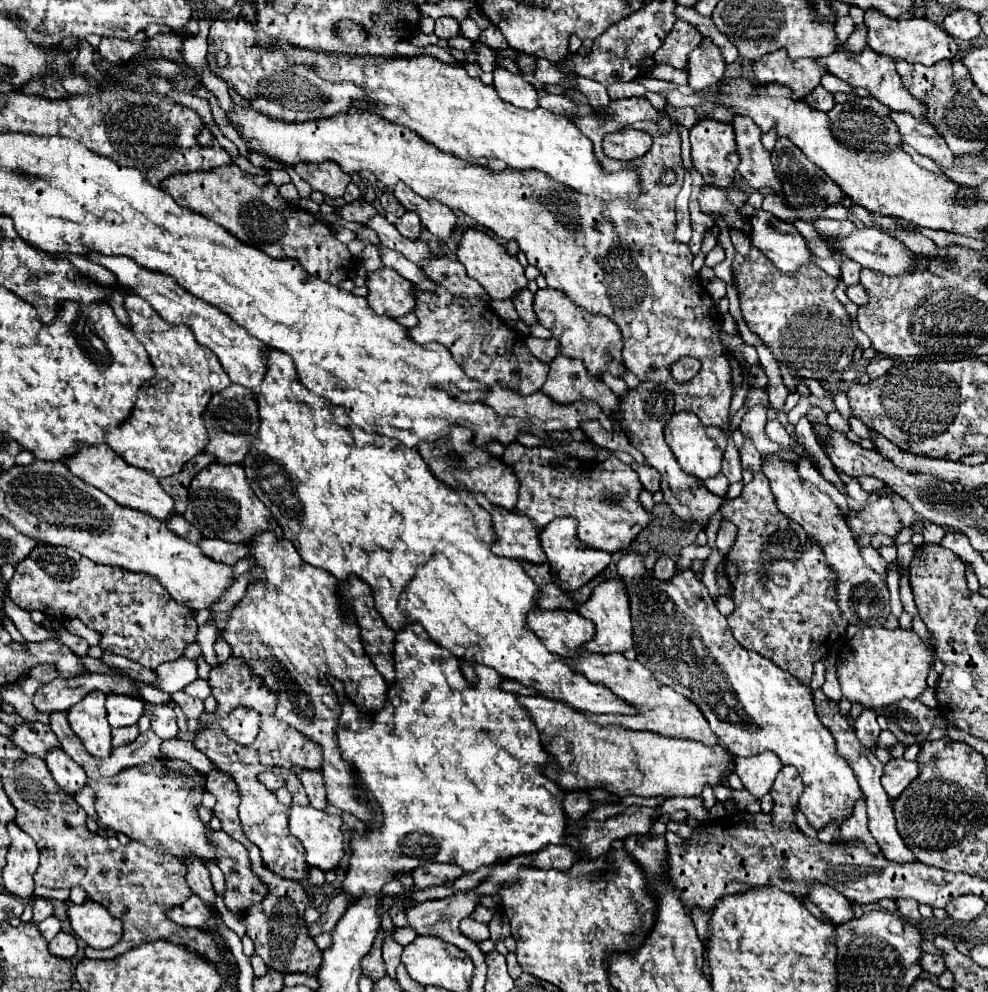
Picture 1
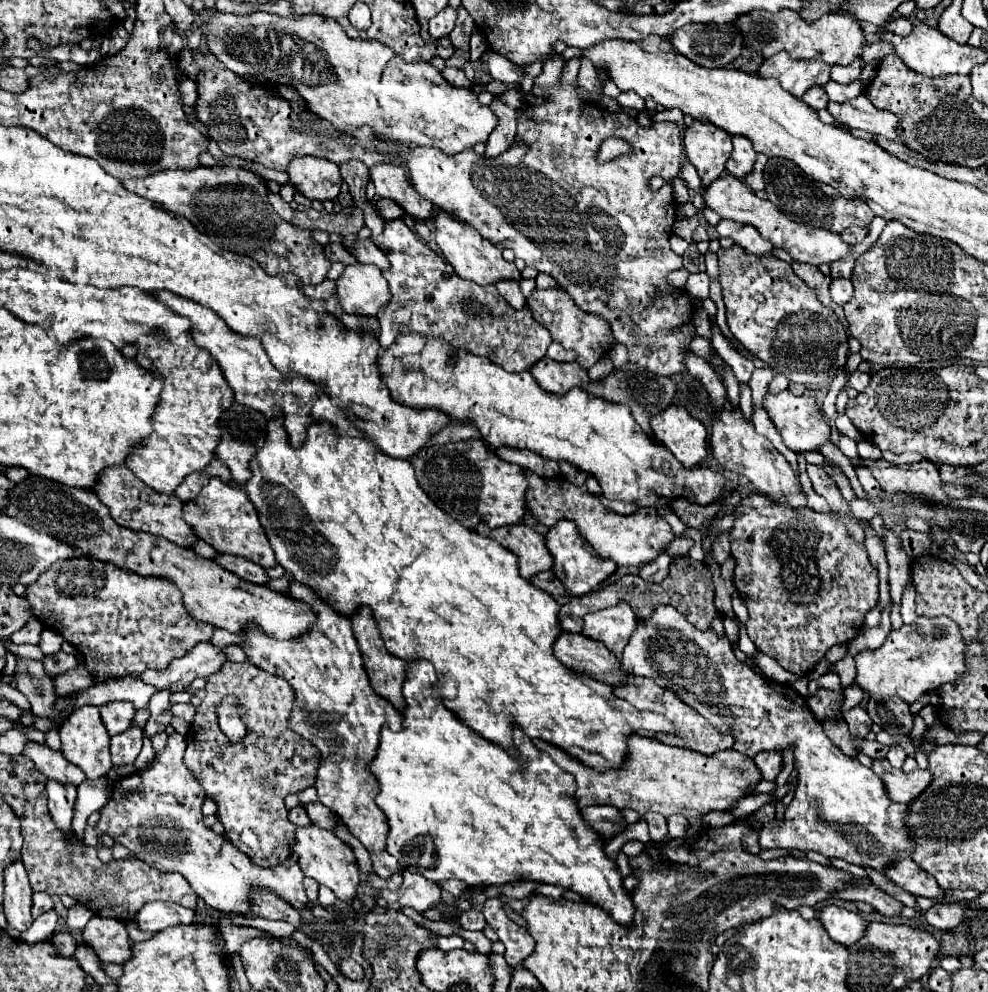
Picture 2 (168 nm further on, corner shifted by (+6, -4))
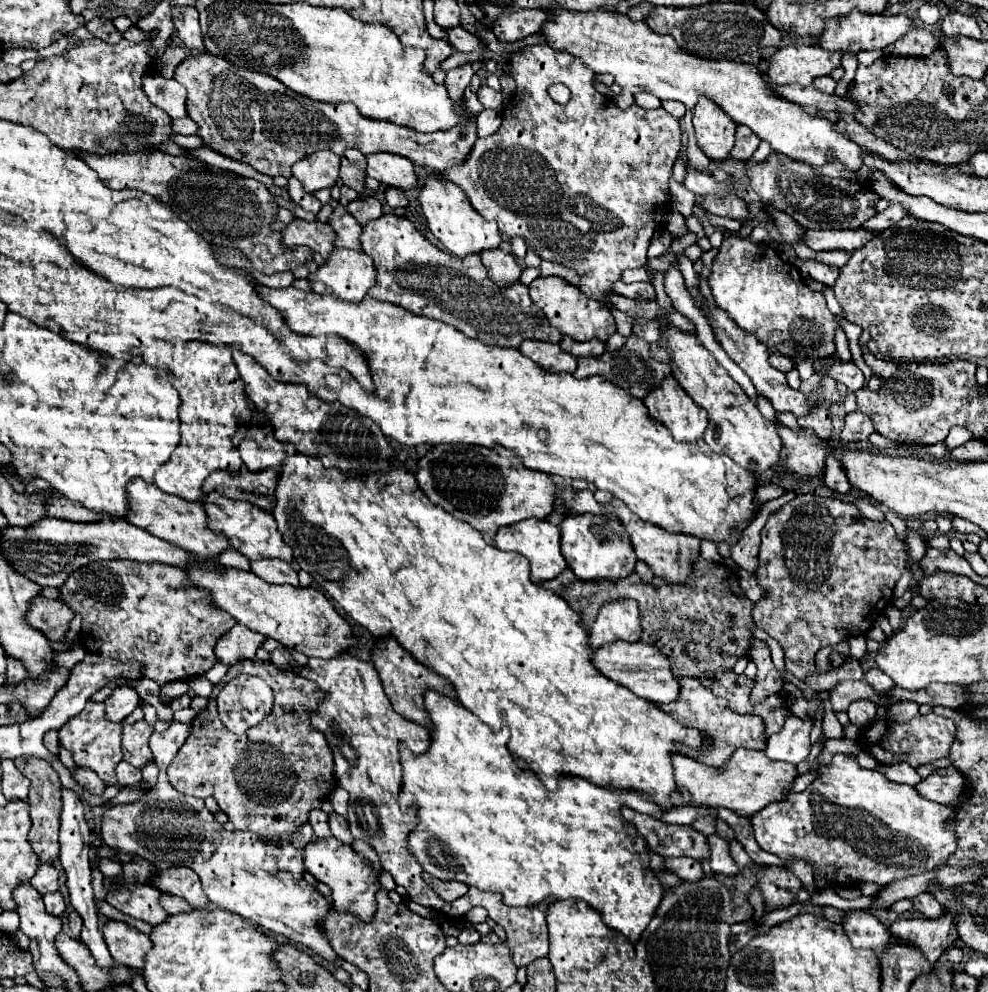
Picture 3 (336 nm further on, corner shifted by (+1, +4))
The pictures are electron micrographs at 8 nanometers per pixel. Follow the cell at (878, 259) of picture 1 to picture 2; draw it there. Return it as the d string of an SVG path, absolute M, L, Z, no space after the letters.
M731 175L719 177L717 181L713 181L713 185L709 185L705 189L703 197L705 197L707 207L713 209L715 213L719 213L723 219L731 219L731 221L753 225L767 241L771 241L775 247L787 251L795 261L811 263L811 265L833 263L833 261L839 261L839 259L847 257L851 253L851 249L853 249L853 245L847 243L847 241L843 241L841 235L837 235L837 233L829 233L827 229L807 227L803 223L797 223L797 221L789 219L769 199L759 199L747 187L747 183L743 183L737 177L731 177Z

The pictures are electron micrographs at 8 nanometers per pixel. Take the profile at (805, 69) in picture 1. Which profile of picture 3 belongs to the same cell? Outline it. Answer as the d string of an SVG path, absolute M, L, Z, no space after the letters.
M820 45L780 47L770 59L768 75L778 85L810 85L816 77L830 75L840 67L842 53L822 49Z

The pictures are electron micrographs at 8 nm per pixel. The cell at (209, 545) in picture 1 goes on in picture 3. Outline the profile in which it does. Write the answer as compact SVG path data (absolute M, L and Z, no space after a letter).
M256 561L252 563L252 571L268 583L290 583L294 587L300 587L298 571L286 561Z

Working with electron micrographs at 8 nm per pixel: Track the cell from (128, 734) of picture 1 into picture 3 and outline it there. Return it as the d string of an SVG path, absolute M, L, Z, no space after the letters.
M138 721L134 725L126 725L122 733L122 753L124 761L142 769L146 763L154 761L154 755L148 747L148 739L154 733L154 727L146 721Z

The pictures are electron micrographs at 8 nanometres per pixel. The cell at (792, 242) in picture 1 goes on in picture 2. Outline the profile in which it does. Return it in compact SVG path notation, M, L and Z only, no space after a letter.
M721 219L717 225L717 233L721 237L731 237L737 245L741 245L751 255L773 253L773 249L775 249L773 245L769 245L769 241L765 241L761 237L761 233L757 233L757 229L753 229L753 225Z

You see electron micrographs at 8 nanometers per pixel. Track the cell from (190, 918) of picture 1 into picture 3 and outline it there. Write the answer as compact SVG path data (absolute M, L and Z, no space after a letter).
M142 885L134 891L118 887L114 891L108 891L106 897L106 901L120 913L132 919L142 919L150 925L158 925L168 917L168 913L160 907L158 899L160 899L160 891L152 885Z

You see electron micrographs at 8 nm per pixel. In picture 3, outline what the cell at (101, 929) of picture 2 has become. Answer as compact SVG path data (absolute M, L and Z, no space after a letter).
M108 921L102 933L114 961L132 969L144 967L144 957L148 949L152 949L152 941L148 935L140 933L136 927L124 921Z

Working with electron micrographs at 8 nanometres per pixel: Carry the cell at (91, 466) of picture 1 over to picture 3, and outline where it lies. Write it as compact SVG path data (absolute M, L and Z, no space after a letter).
M134 481L130 485L130 505L134 505L134 513L126 517L130 523L134 523L140 529L146 529L150 535L160 537L164 541L170 541L188 553L194 553L198 557L216 557L224 553L230 543L222 533L214 533L208 527L208 515L202 505L184 501L182 497L174 497L168 493L162 493L156 485L146 485L144 481Z

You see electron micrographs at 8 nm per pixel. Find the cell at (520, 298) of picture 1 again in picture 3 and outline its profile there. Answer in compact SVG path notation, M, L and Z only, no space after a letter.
M486 249L486 251L480 253L480 259L482 259L484 267L488 269L490 277L494 277L494 281L498 285L518 281L520 273L522 273L516 259L510 253L504 253L500 249Z

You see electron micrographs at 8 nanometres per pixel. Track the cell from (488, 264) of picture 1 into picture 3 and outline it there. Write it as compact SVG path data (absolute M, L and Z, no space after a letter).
M430 173L420 189L418 195L422 213L428 221L428 227L432 235L446 247L456 257L466 257L470 253L480 253L482 249L494 249L500 245L500 231L496 223L488 223L486 219L480 217L480 213L472 207L464 191L454 185L452 181L440 177L440 173Z

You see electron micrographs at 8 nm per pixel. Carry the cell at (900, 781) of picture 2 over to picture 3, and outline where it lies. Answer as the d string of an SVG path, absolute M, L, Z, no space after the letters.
M948 767L938 769L934 775L926 777L916 785L916 789L930 801L962 805L962 799L966 799L968 795L968 781L956 767Z

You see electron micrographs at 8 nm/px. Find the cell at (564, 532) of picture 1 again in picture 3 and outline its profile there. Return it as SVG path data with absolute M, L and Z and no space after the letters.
M568 515L560 523L562 531L562 555L576 577L586 579L622 579L634 573L636 555L630 543L630 535L624 531L616 515Z

